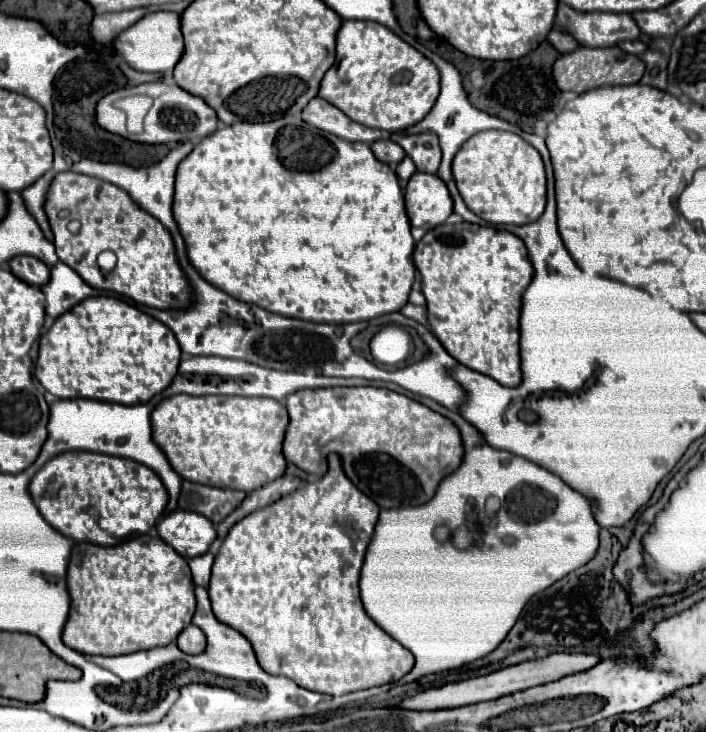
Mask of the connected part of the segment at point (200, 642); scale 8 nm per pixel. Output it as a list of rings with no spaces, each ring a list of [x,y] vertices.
[[[190,624],[190,626],[186,626],[186,630],[182,630],[176,644],[186,654],[198,654],[206,648],[206,636],[202,634],[202,630],[198,626]]]

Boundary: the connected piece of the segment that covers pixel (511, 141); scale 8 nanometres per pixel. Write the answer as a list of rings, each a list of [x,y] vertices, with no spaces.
[[[478,132],[452,160],[452,176],[466,206],[490,224],[530,224],[546,206],[546,172],[536,148],[512,132]]]

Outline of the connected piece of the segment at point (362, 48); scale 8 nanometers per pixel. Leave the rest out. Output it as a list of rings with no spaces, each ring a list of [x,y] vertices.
[[[358,20],[342,22],[336,34],[336,62],[322,78],[318,92],[320,98],[338,106],[350,120],[388,132],[402,132],[408,126],[420,122],[434,106],[438,94],[440,94],[438,68],[424,54],[414,50],[386,26],[380,26],[378,22],[358,22]]]

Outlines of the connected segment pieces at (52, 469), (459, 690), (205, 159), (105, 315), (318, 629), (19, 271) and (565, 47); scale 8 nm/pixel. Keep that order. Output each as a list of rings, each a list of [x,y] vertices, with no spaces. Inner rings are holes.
[[[64,452],[50,458],[28,488],[42,518],[52,528],[74,542],[98,546],[116,546],[118,540],[146,534],[168,502],[164,484],[148,466],[96,452]]]
[[[556,652],[550,654],[542,660],[530,660],[530,662],[522,662],[516,666],[508,666],[502,670],[496,670],[492,674],[486,676],[478,676],[478,678],[468,678],[468,680],[460,680],[460,682],[450,682],[444,684],[440,688],[430,688],[424,690],[420,694],[414,694],[410,698],[404,698],[402,702],[390,706],[390,708],[400,708],[400,710],[444,710],[444,708],[458,708],[464,704],[474,704],[474,702],[486,702],[486,700],[496,700],[498,696],[506,696],[506,694],[514,694],[518,690],[526,690],[532,686],[540,686],[546,682],[554,682],[558,678],[564,678],[568,674],[576,674],[582,670],[588,670],[590,666],[596,666],[600,662],[600,656],[596,654],[572,654],[572,652]]]
[[[278,118],[272,122],[236,122],[214,134],[206,136],[178,166],[176,170],[176,186],[174,186],[174,202],[172,214],[180,228],[180,234],[186,242],[186,252],[190,264],[198,270],[198,274],[212,284],[214,288],[230,294],[232,298],[262,306],[264,310],[282,314],[286,318],[302,318],[308,322],[362,322],[372,320],[390,312],[398,312],[406,302],[410,288],[414,284],[416,268],[410,262],[410,254],[414,252],[414,238],[410,234],[410,222],[404,212],[404,196],[398,186],[396,172],[378,162],[370,152],[368,144],[362,142],[346,142],[334,134],[326,134],[302,118]]]
[[[94,296],[82,300],[72,310],[56,318],[52,328],[40,338],[34,376],[56,398],[92,398],[118,404],[144,404],[170,386],[180,364],[180,346],[168,326],[140,312],[124,300]]]
[[[328,456],[328,472],[278,502],[236,522],[222,542],[208,584],[214,616],[238,630],[254,648],[258,664],[274,676],[284,674],[298,686],[340,696],[402,678],[414,666],[414,656],[388,636],[364,612],[358,578],[380,508],[342,472],[340,456]]]
[[[18,256],[18,258],[12,258],[8,262],[10,270],[16,274],[16,278],[32,284],[32,286],[44,286],[48,280],[50,280],[50,270],[44,262],[40,262],[38,258],[32,258],[32,256]]]
[[[552,30],[550,34],[548,34],[548,38],[546,38],[558,52],[572,52],[572,50],[576,50],[578,48],[578,42],[574,42],[574,38],[572,36],[568,36],[568,34],[562,34],[560,30]]]

